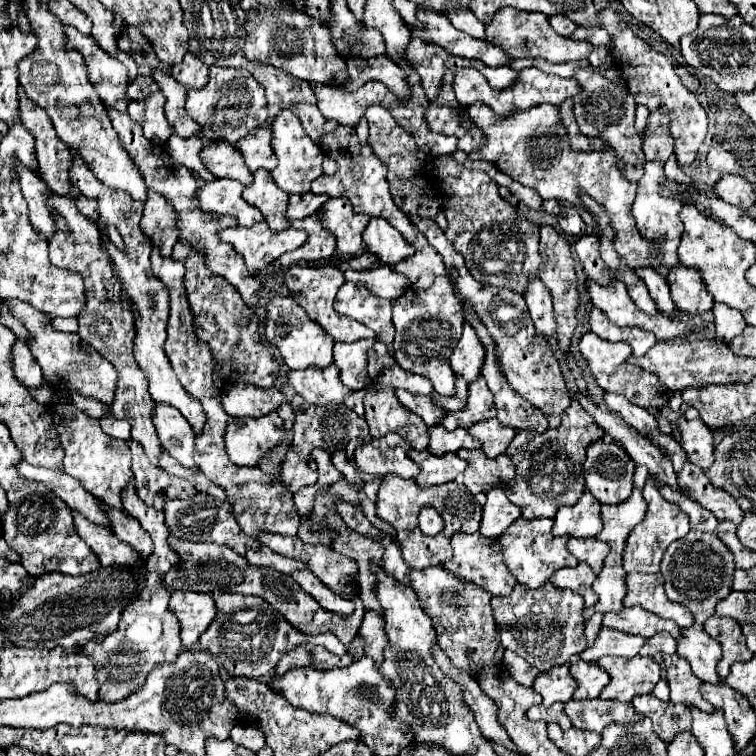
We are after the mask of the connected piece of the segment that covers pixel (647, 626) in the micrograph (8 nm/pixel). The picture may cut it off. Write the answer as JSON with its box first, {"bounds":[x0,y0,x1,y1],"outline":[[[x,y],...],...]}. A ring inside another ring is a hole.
{"bounds":[603,608,681,640],"outline":[[[623,608],[621,612],[607,612],[603,618],[603,626],[627,632],[627,634],[639,634],[643,638],[651,638],[657,632],[669,632],[675,640],[681,638],[679,626],[675,622],[659,618],[657,614],[651,614],[647,610],[635,608]]]}

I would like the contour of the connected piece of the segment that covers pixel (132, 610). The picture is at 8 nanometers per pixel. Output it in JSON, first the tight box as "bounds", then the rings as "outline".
{"bounds":[83,484,181,702],"outline":[[[133,484],[127,486],[127,490],[123,490],[123,504],[125,504],[125,510],[129,510],[129,514],[139,520],[141,528],[149,532],[149,536],[153,538],[153,544],[155,544],[155,552],[151,558],[147,558],[145,590],[133,604],[129,604],[123,610],[117,630],[111,632],[109,636],[105,636],[101,642],[91,640],[83,646],[83,652],[95,662],[95,670],[97,670],[95,676],[101,686],[99,698],[103,698],[107,702],[117,702],[117,700],[123,700],[129,694],[133,694],[157,664],[173,662],[181,650],[179,620],[169,610],[171,592],[163,584],[165,574],[175,570],[181,564],[181,556],[167,542],[169,526],[165,524],[163,512],[157,512],[157,510],[145,506],[143,502],[139,502]]]}

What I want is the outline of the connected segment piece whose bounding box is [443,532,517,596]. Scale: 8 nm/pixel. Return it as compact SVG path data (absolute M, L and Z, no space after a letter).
M459 532L459 534L455 534L451 538L451 546L453 546L453 560L445 562L443 568L447 568L453 574L459 574L459 576L467 578L469 582L475 582L475 584L483 586L493 596L507 596L507 594L511 594L511 590L517 584L517 580L515 580L515 576L509 572L509 568L503 562L499 540L483 538L479 532L475 532L475 534Z

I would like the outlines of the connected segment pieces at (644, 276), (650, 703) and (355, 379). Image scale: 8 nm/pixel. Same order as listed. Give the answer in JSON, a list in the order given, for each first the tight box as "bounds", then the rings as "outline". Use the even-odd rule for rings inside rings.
[{"bounds":[637,268,675,314],"outline":[[[643,268],[643,270],[637,270],[639,278],[647,284],[649,292],[651,292],[651,298],[655,298],[657,302],[657,308],[663,312],[663,314],[673,314],[675,312],[675,304],[671,300],[671,294],[669,294],[669,284],[665,278],[659,278],[659,274],[655,274],[655,270],[651,268]]]},{"bounds":[633,694,691,742],"outline":[[[643,694],[633,700],[633,706],[639,714],[649,716],[653,720],[653,730],[663,742],[671,742],[675,734],[691,730],[691,712],[685,704],[663,702],[653,694]]]},{"bounds":[333,340,375,390],"outline":[[[357,340],[357,342],[337,342],[333,348],[335,366],[341,372],[341,382],[351,390],[363,390],[371,384],[367,378],[367,350],[375,344],[371,340]]]}]

